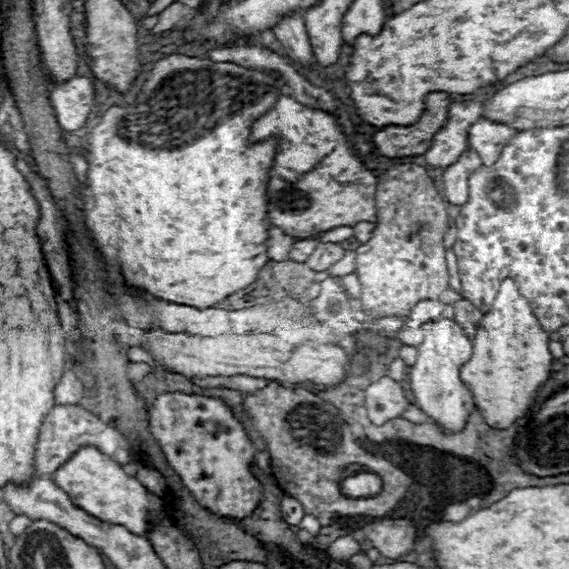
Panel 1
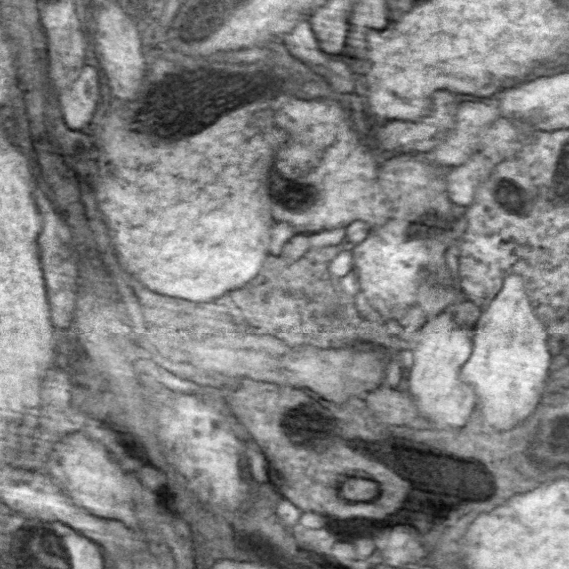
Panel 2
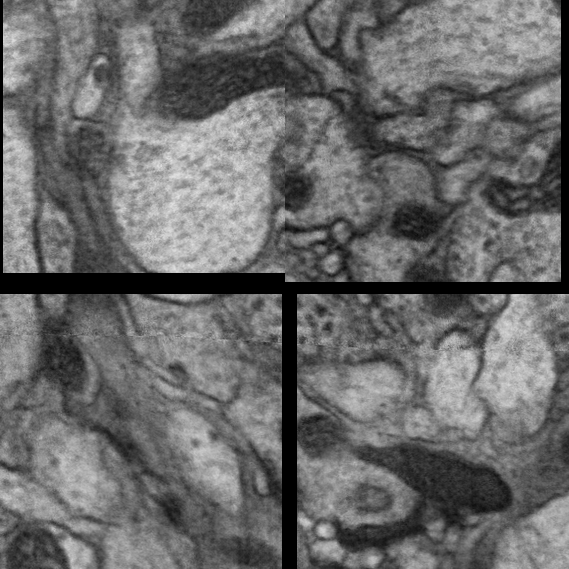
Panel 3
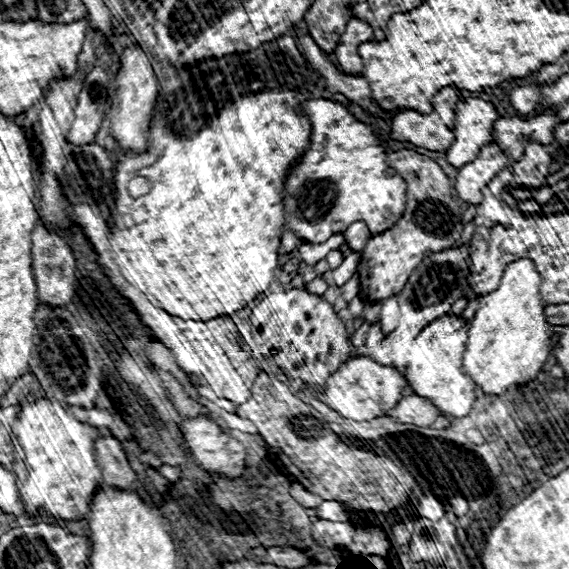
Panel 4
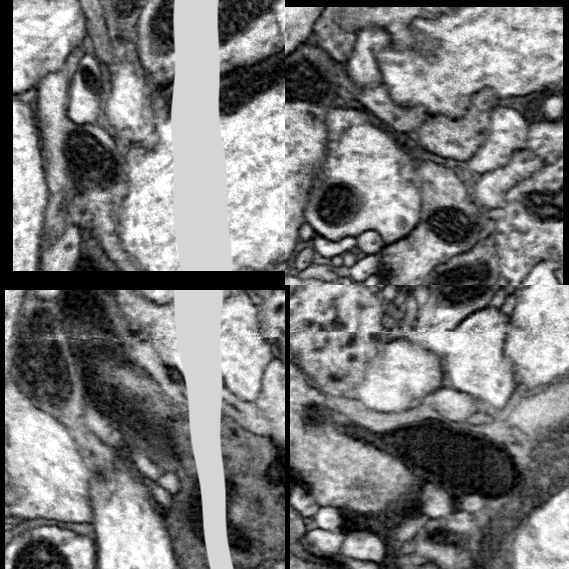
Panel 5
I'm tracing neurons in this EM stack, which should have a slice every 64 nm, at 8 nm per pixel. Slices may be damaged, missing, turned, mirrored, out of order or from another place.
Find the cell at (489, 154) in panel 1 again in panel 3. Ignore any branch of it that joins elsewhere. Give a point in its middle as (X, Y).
(504, 138)

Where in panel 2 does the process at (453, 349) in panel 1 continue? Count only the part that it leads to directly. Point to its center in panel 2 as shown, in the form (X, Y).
(435, 379)

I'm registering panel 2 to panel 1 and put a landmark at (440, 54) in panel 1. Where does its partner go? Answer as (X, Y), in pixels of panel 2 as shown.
(439, 53)

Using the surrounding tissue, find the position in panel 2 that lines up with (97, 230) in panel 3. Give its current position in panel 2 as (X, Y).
(99, 246)

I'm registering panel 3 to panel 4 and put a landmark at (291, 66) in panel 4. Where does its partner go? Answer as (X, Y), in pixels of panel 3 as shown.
(291, 69)

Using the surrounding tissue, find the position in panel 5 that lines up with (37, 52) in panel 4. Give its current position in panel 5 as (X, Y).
(30, 33)

